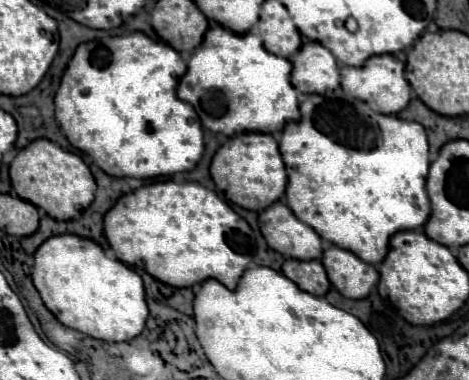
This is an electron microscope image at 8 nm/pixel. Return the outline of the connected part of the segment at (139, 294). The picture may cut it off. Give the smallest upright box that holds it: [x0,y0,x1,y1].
[31,235,149,341]

